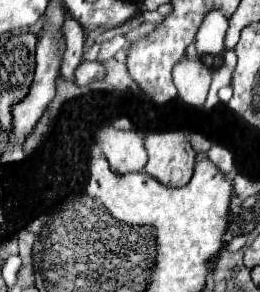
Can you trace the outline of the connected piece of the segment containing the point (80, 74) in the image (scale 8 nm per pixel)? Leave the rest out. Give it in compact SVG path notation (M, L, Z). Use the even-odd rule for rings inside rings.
M82 61L74 73L74 83L88 85L96 79L104 79L104 65L98 61Z

